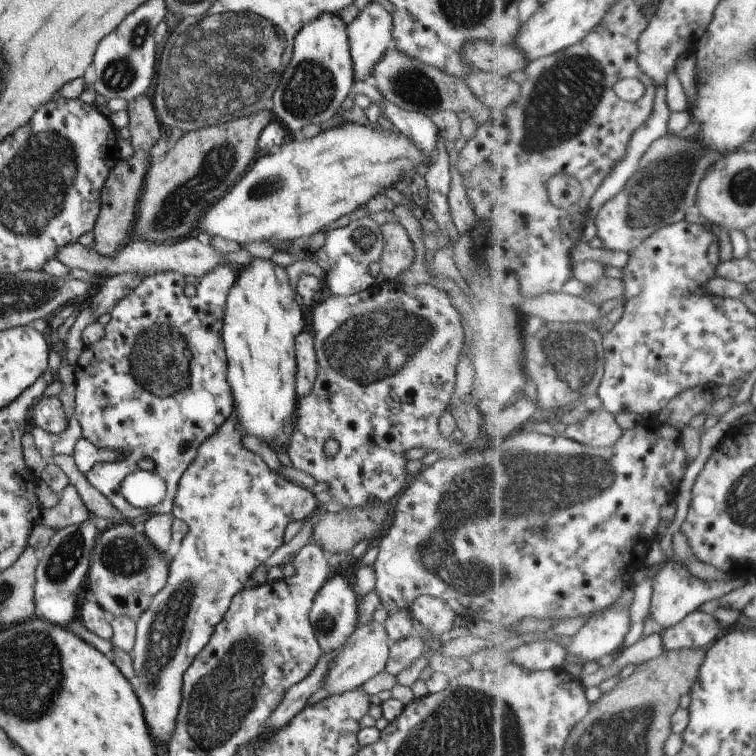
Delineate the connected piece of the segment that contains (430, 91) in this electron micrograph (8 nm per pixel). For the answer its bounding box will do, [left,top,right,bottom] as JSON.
[370,47,490,128]

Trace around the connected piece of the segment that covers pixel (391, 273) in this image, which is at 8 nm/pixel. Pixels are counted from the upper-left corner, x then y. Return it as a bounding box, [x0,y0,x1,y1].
[377,222,414,280]

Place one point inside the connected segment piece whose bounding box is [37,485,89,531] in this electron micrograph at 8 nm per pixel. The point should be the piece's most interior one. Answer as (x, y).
(69, 510)

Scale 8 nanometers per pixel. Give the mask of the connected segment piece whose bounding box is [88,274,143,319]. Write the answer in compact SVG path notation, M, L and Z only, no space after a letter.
M135 274L112 275L107 278L89 302L88 308L91 309L93 317L98 319L104 314L110 314L116 303L137 287L142 278Z

